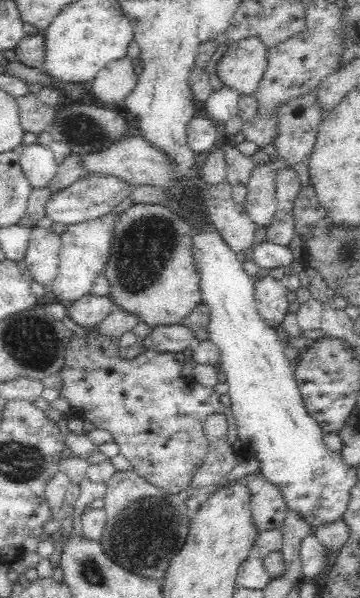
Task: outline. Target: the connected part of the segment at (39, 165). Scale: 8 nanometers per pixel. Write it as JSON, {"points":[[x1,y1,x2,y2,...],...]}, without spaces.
{"points":[[38,142,22,146,19,150,19,165,28,178,32,189,48,185,55,176,57,163,52,150]]}

